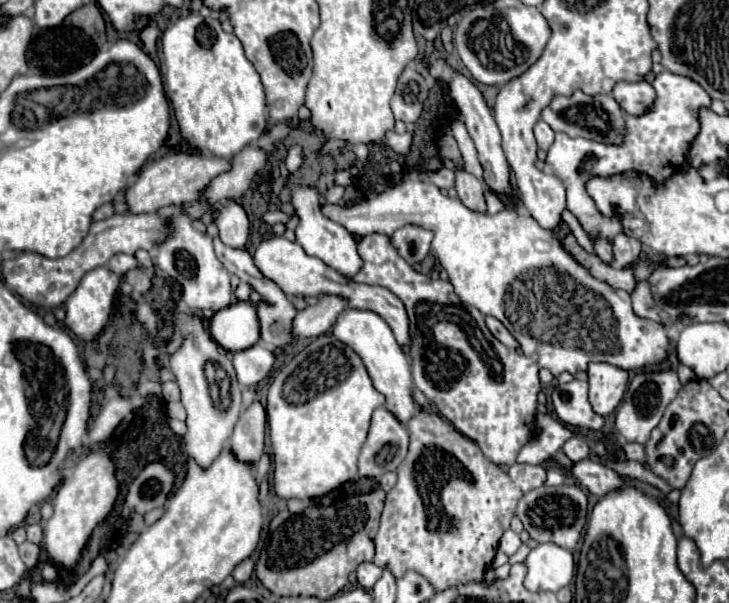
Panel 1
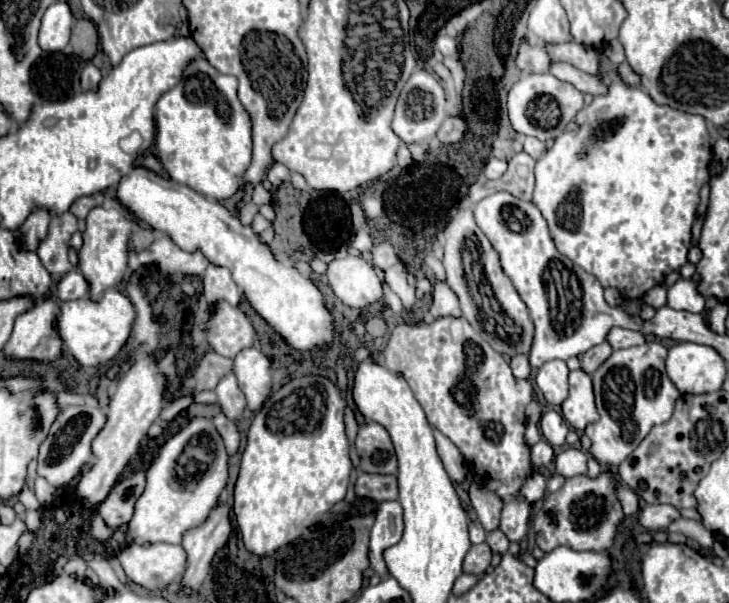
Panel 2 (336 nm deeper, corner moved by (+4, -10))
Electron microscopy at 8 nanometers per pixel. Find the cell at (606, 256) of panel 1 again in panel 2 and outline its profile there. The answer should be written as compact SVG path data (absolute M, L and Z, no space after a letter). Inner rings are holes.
M577 369L569 373L569 381L571 381L569 397L561 403L561 411L563 411L565 421L575 431L583 431L589 423L595 423L599 419L597 409L595 409L591 377L583 373L581 369Z

